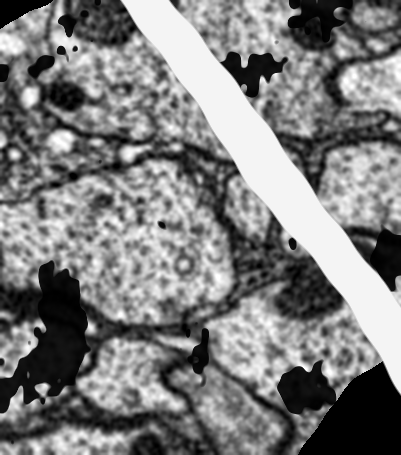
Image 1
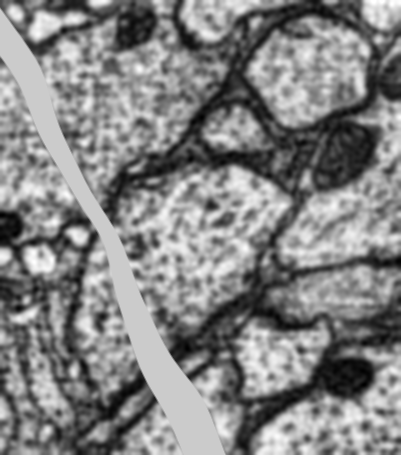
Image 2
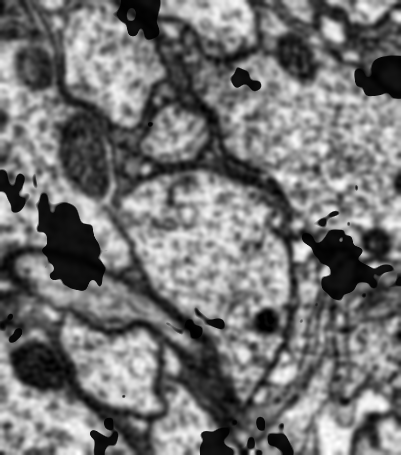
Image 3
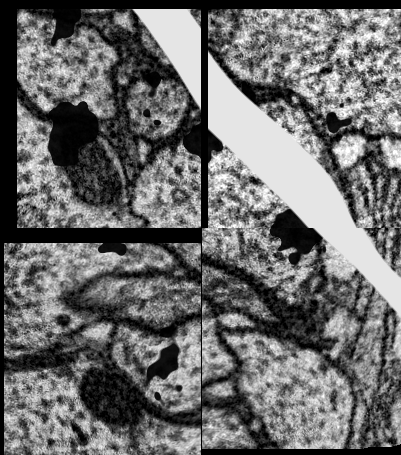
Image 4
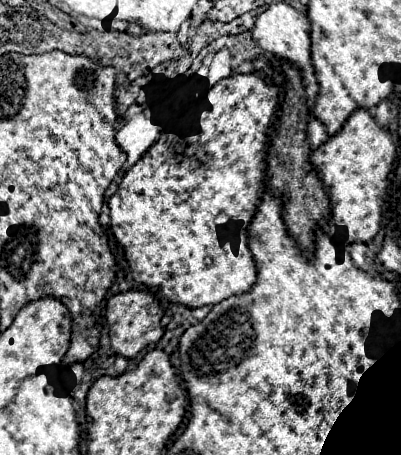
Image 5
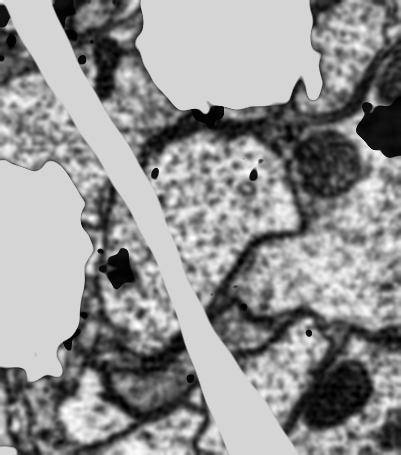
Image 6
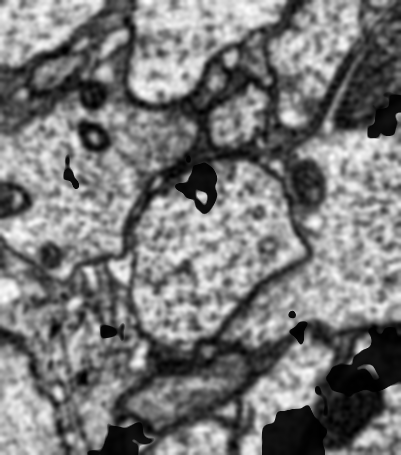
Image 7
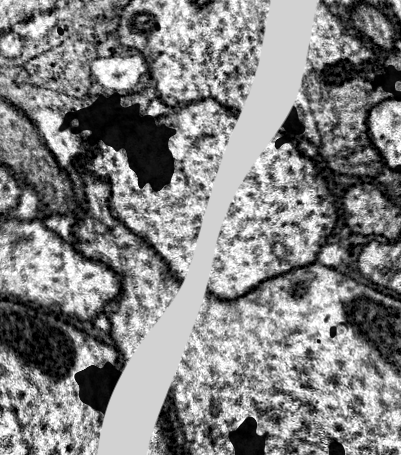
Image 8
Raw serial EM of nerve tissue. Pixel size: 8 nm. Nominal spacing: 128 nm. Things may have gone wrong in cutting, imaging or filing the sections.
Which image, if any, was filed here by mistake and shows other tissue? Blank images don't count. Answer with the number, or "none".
none

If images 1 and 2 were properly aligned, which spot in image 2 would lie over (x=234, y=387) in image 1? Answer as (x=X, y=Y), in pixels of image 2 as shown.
(x=353, y=275)

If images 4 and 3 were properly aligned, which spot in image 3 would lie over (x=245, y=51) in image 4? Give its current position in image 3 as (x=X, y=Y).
(x=244, y=121)

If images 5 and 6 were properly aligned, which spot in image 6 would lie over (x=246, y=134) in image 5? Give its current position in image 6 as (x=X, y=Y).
(x=160, y=324)

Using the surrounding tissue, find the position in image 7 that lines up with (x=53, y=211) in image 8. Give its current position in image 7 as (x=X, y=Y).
(x=218, y=388)

